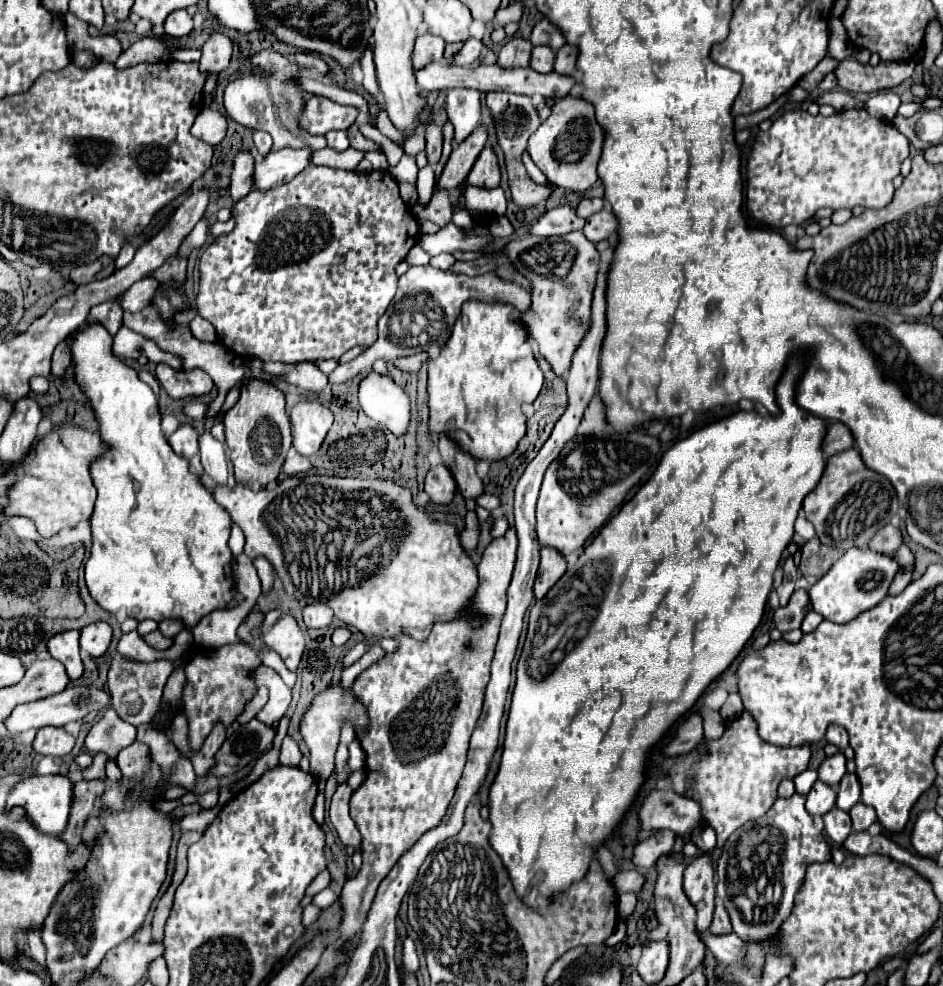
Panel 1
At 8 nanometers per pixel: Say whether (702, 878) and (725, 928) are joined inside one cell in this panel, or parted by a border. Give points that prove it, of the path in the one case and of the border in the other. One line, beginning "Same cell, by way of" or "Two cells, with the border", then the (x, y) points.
Two cells, with the border (708, 932), (714, 917), (714, 908), (716, 907), (717, 902)

